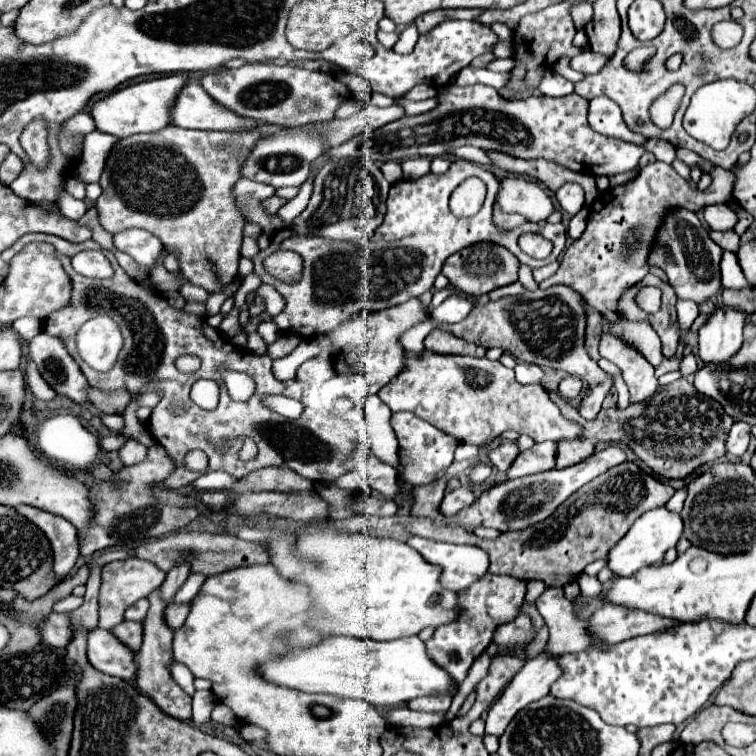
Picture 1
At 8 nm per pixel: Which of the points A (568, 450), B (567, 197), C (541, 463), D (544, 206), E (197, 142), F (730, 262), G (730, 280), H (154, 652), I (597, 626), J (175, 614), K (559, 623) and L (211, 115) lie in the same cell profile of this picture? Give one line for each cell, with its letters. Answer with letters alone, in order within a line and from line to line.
A
B
C
D
E
F G
H
I
J
K
L

